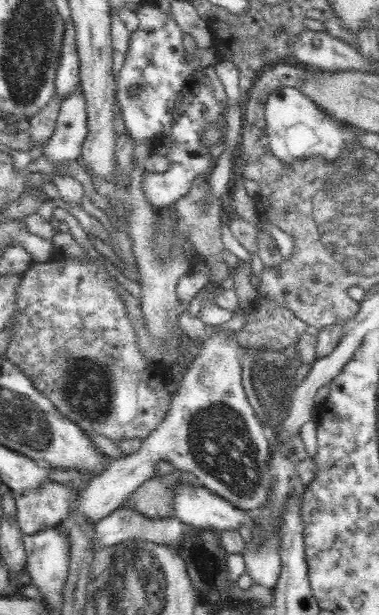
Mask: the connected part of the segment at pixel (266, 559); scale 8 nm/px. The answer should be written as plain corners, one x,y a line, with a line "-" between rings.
277,450
272,453
271,471
277,477
275,485
271,490
271,495
268,496
267,503
259,508
259,511
253,513
255,525
252,526
252,539
244,545
244,551
240,553
245,561
246,572
253,578
254,584
264,585
264,587
275,588
280,577
282,562
279,554
280,545
280,523
282,523
282,513
284,513
285,497
292,493
291,479
298,475
296,471
296,463
288,462
284,458
282,451

